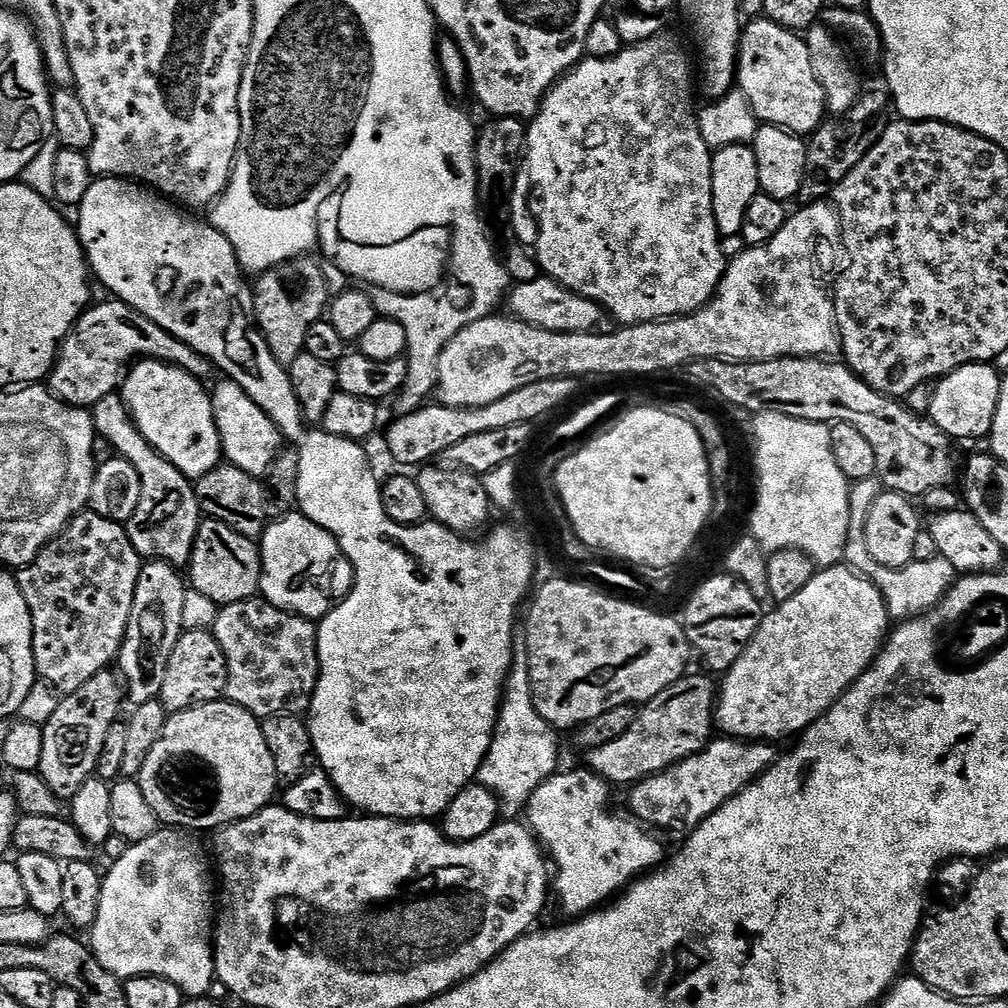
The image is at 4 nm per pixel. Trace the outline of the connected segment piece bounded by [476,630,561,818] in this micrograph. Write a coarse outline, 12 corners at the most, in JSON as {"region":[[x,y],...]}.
{"region":[[526,634],[490,750],[476,771],[505,817],[560,764],[557,729],[534,706]]}

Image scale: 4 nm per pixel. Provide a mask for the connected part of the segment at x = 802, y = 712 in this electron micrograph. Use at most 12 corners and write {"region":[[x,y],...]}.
{"region":[[847,566],[765,615],[719,731],[803,734],[876,661],[888,607]]}

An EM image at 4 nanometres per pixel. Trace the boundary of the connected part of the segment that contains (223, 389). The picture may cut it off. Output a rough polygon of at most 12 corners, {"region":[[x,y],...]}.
{"region":[[233,380],[210,395],[223,459],[267,477],[278,426]]}

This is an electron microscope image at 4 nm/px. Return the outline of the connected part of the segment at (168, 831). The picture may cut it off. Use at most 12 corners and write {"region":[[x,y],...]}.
{"region":[[171,826],[111,861],[97,962],[217,983],[214,868]]}

